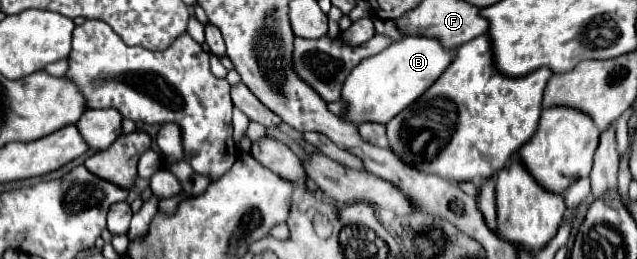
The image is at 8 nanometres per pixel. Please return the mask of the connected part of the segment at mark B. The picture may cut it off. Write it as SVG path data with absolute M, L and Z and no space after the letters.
M405 37L391 43L385 51L359 63L359 67L355 67L345 79L341 97L347 101L347 113L343 119L355 125L365 121L385 125L419 99L441 77L451 61L453 51L445 49L443 43L433 37Z

